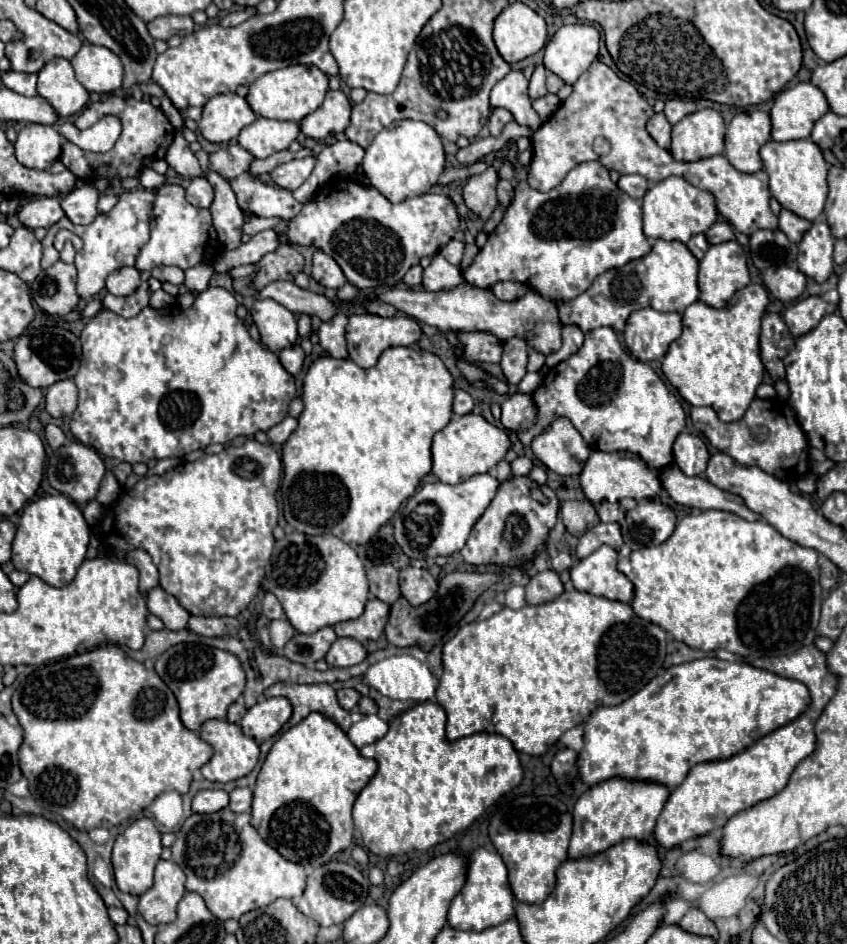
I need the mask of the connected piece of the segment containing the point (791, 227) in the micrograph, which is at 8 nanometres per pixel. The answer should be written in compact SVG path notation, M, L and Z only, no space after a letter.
M781 210L779 214L779 230L783 230L787 234L787 238L791 242L799 242L803 238L803 234L807 232L807 228L811 228L811 222L789 212L789 210Z

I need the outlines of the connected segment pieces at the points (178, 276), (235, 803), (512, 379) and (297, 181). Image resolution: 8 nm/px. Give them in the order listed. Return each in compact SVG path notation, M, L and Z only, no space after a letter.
M159 266L151 272L159 282L171 282L181 286L183 284L183 270L175 268L175 266Z
M235 788L229 800L229 808L233 812L249 812L251 810L251 800L253 800L253 792L249 788Z
M509 338L503 342L503 358L501 368L511 386L519 386L523 376L527 374L527 342L523 338Z
M305 156L305 158L295 158L291 162L285 162L281 166L277 166L275 170L269 172L271 180L285 190L295 190L299 188L313 172L315 166L315 158L313 156Z

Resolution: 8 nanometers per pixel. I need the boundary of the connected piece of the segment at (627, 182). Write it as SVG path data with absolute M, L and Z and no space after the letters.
M625 174L625 176L621 176L619 182L617 182L617 186L625 194L629 194L631 198L635 198L635 200L643 200L643 196L645 196L645 192L649 188L647 180L643 176L639 176L639 174Z

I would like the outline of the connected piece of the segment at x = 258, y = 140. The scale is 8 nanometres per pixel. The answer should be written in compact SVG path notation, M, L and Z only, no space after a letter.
M257 118L253 124L241 130L239 144L255 158L267 158L273 152L287 150L289 144L297 140L297 136L299 136L299 124Z

